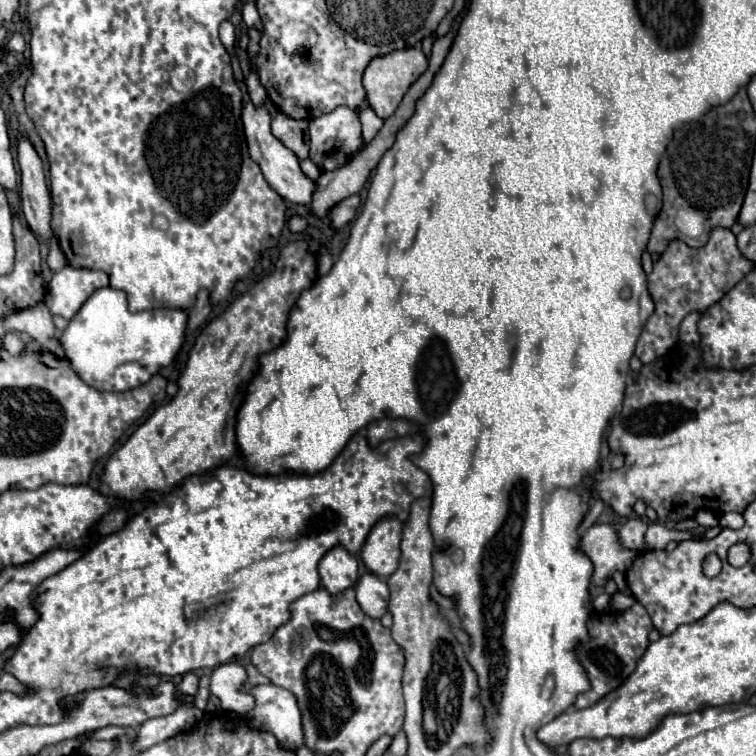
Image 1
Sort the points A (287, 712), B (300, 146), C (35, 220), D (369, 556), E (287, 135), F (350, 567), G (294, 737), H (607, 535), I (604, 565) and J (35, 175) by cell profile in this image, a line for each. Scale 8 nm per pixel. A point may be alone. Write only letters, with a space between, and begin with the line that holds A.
A G
B E
C J
D
F
H I

